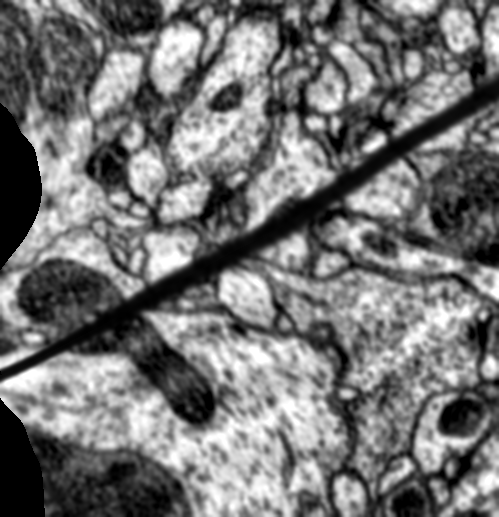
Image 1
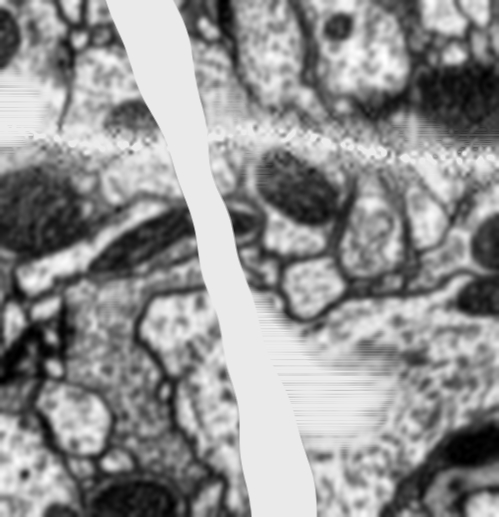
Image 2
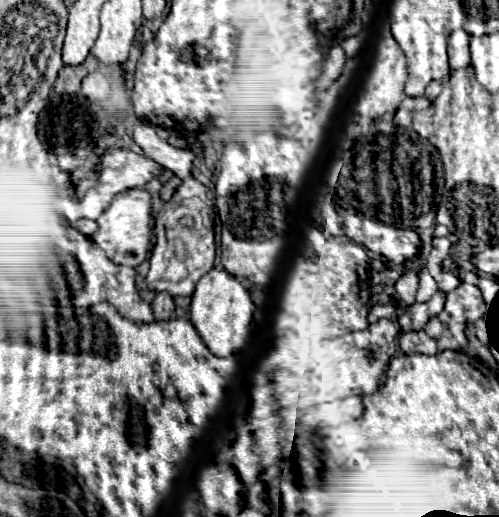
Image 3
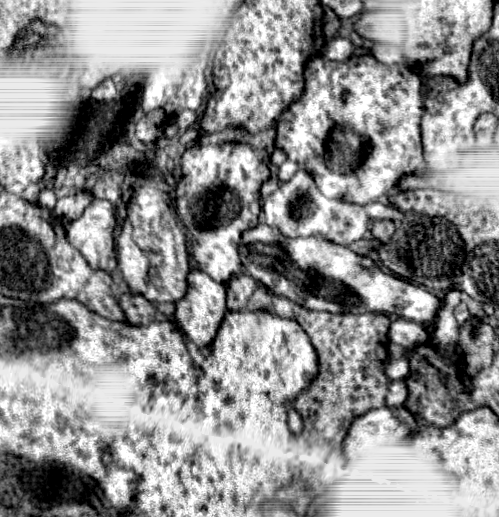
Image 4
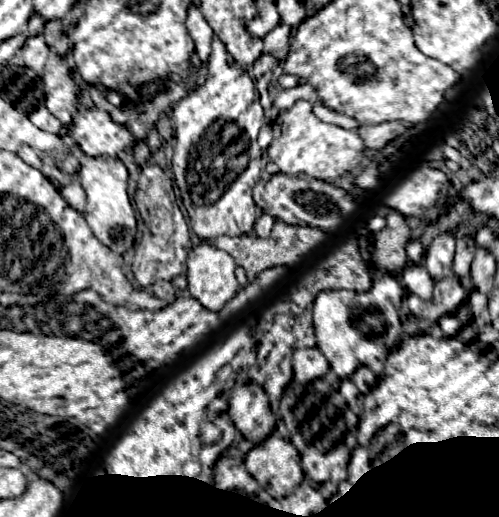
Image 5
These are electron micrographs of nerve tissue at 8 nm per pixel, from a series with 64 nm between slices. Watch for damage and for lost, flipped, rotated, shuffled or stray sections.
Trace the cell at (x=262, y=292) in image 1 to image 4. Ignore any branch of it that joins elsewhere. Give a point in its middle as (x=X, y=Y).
(x=201, y=313)

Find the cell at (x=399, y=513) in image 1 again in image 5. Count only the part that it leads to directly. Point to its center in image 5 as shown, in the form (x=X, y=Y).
(x=321, y=425)

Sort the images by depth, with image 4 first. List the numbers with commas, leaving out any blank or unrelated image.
4, 2, 3, 5, 1

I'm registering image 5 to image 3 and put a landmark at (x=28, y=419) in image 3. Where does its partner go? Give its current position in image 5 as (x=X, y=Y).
(x=32, y=390)

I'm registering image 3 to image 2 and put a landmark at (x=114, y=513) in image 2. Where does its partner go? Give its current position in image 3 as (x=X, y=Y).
(x=336, y=467)

